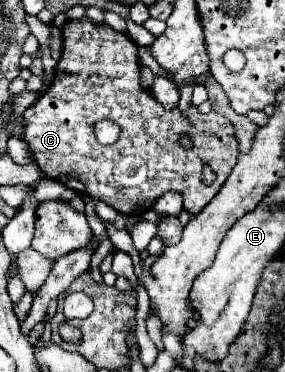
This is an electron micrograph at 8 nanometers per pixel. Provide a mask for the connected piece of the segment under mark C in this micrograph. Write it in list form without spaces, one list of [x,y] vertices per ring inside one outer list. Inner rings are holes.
[[[81,17],[69,19],[61,29],[61,37],[63,51],[55,67],[53,83],[49,85],[45,95],[23,113],[23,141],[27,141],[33,163],[39,167],[39,171],[81,195],[89,195],[97,201],[113,205],[123,215],[145,213],[157,201],[157,197],[167,191],[181,193],[185,211],[197,215],[223,187],[225,179],[237,163],[239,151],[233,125],[215,111],[207,115],[199,113],[197,105],[193,103],[189,105],[187,113],[183,113],[179,107],[171,111],[163,109],[155,95],[141,87],[141,63],[137,57],[137,43],[127,33],[119,33],[107,23],[97,25],[89,17]],[[101,119],[111,119],[121,127],[121,137],[117,143],[107,147],[97,143],[93,123]],[[181,133],[191,135],[193,149],[183,149],[179,145]],[[203,165],[209,165],[217,173],[217,179],[211,187],[205,187],[201,183]]]

